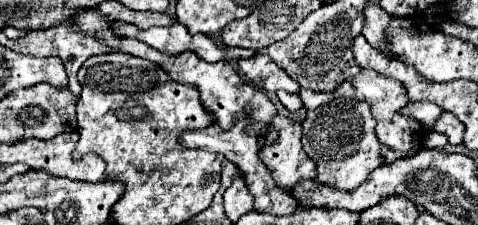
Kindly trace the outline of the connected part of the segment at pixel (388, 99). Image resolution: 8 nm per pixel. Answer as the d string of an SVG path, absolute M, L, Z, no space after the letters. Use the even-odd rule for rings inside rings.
M363 69L359 75L343 81L333 93L315 93L315 91L309 91L309 89L301 89L299 91L299 97L301 97L301 101L303 101L303 105L307 109L317 109L319 105L327 103L333 97L347 97L347 99L355 99L355 101L367 101L369 103L369 109L373 113L373 119L377 121L375 135L377 135L379 143L387 145L389 149L393 149L397 153L403 153L403 157L413 157L419 151L421 127L419 127L417 121L399 115L399 109L409 103L403 91L405 89L403 89L403 85L399 81L389 79L389 77L383 77L383 75L379 75L379 73L371 71L371 69Z

